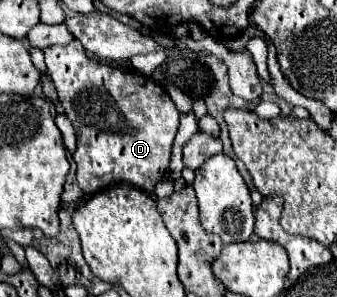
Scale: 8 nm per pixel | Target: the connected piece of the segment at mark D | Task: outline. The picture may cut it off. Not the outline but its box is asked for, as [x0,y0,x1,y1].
[44,40,180,194]

